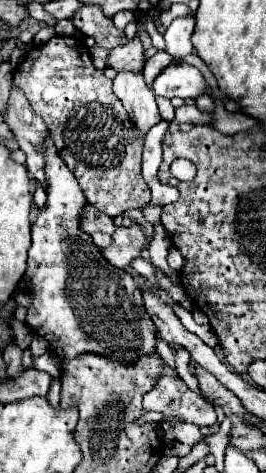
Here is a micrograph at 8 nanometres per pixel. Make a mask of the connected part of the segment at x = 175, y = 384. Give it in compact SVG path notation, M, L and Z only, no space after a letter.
M168 365L158 379L158 393L146 393L142 407L144 411L158 411L166 417L178 417L200 427L216 423L216 411L210 409L208 403L192 391L174 369L168 369Z

